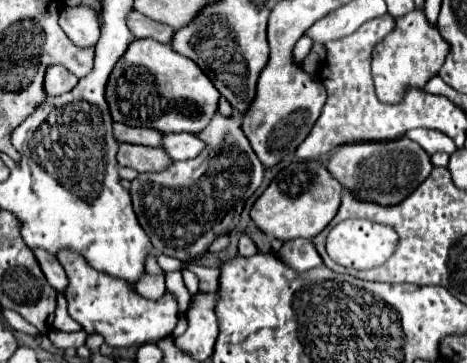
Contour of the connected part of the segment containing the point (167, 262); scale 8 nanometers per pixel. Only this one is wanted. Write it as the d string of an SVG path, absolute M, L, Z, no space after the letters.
M159 254L157 256L157 264L161 266L163 272L169 272L169 270L177 270L181 268L181 262L177 258L171 258L171 256L165 256L165 254Z

